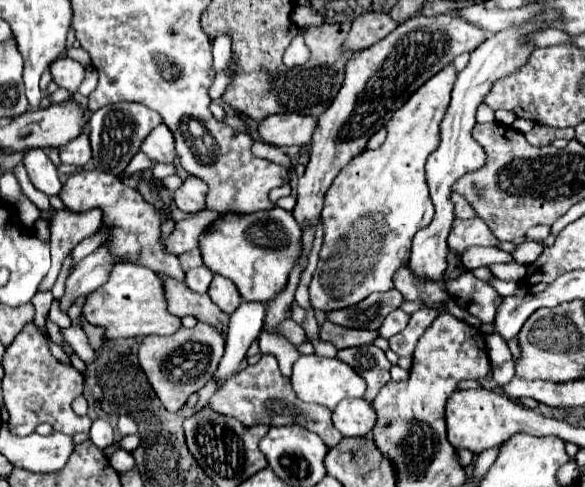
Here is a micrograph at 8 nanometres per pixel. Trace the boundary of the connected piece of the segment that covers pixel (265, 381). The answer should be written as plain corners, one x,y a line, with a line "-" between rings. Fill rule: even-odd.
274,356
260,358
258,364
246,366
232,378
228,378
210,398
210,408
218,410
220,414
238,418
244,426
254,424
268,424
268,426
286,426
286,424
300,424
306,426
310,432
318,434
328,448
336,446
342,440
342,434
334,428
330,420
330,410
322,408
318,404
304,404
298,400
298,396
292,390
292,384
288,378
284,378
278,370
278,362

